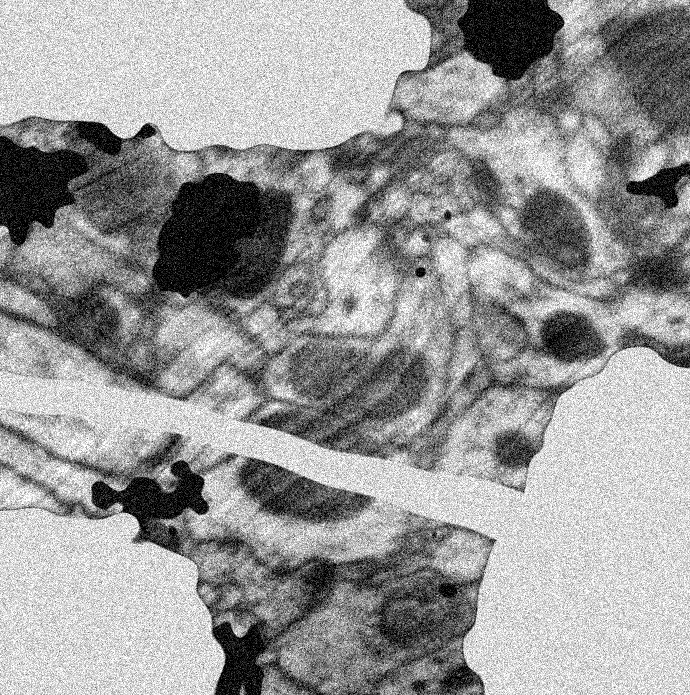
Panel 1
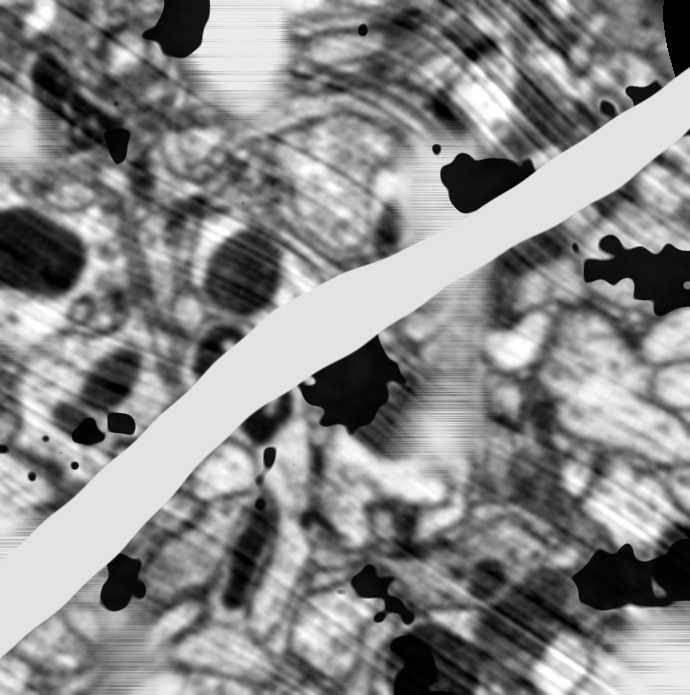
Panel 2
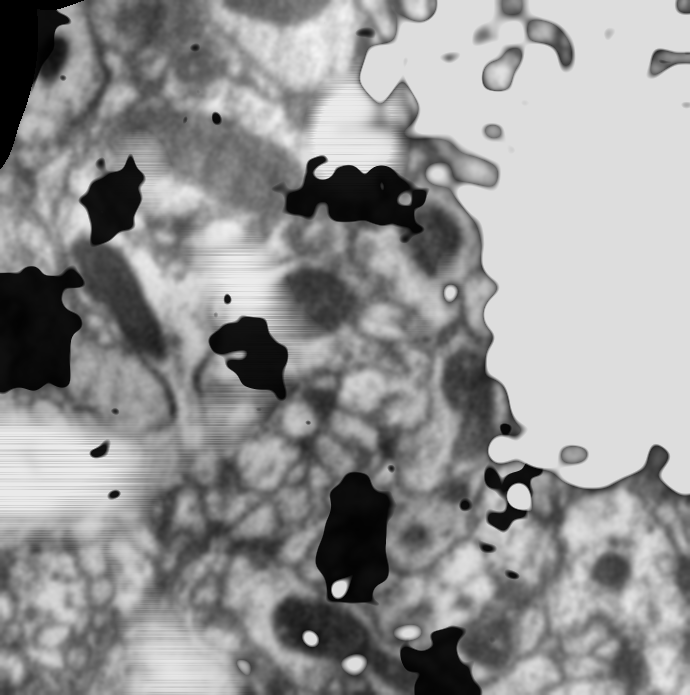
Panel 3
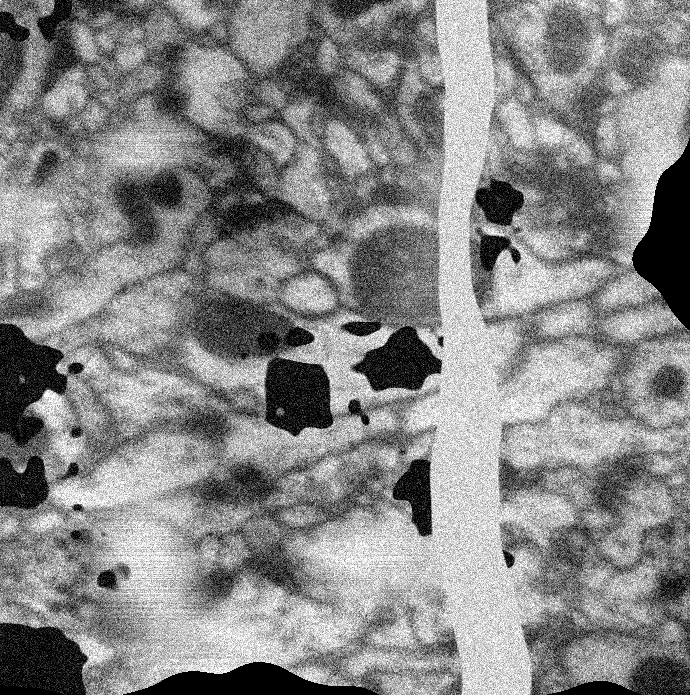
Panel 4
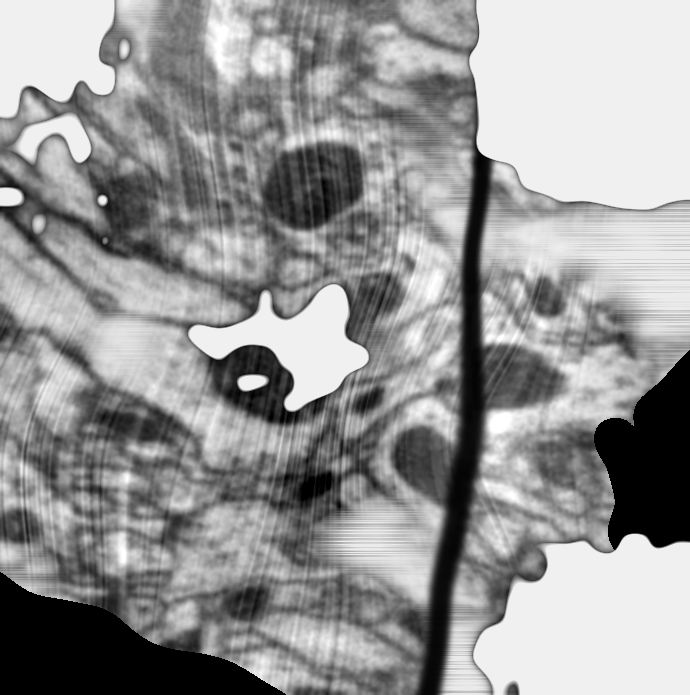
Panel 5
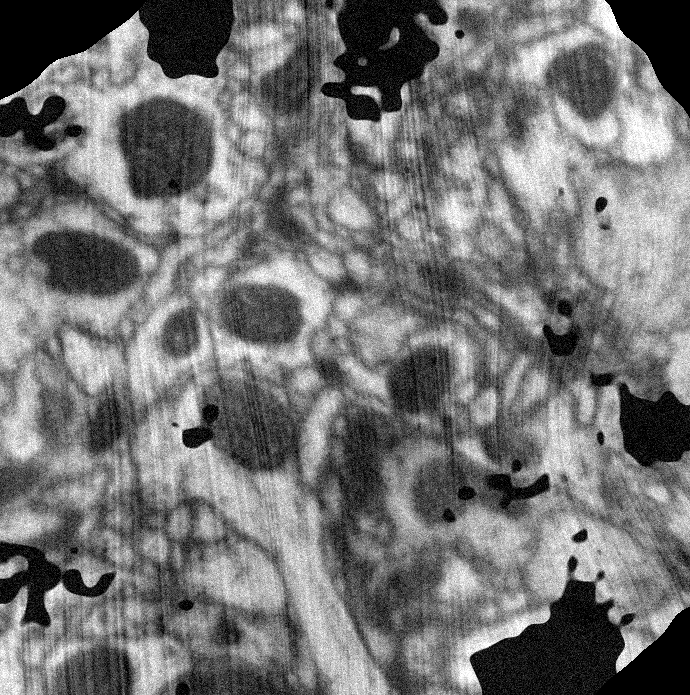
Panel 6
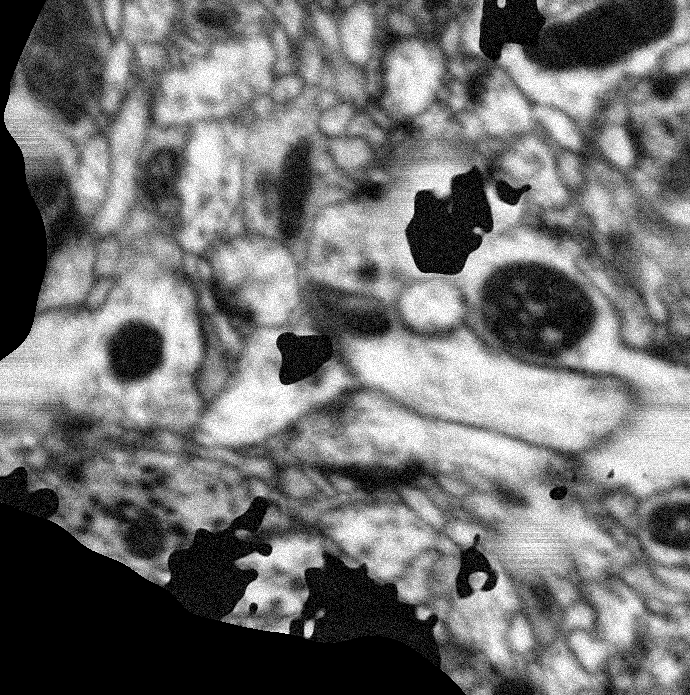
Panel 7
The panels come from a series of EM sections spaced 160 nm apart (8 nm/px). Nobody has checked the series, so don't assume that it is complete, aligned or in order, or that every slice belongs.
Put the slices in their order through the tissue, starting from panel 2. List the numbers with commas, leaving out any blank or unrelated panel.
2, 6, 5, 1, 3, 7, 4

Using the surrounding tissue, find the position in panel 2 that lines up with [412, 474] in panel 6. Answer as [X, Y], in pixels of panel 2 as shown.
[475, 326]

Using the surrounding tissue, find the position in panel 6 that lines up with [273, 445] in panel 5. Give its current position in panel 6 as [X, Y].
[171, 439]

